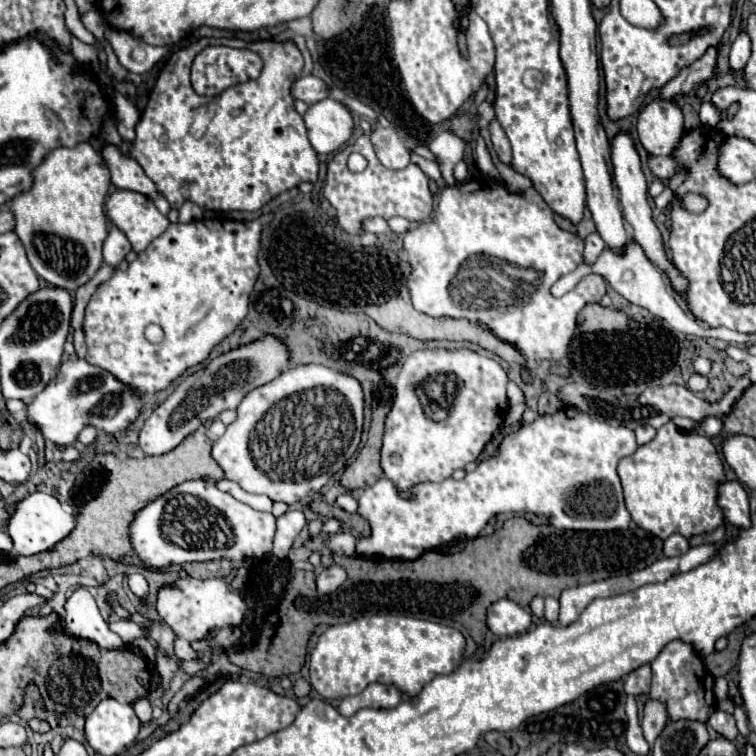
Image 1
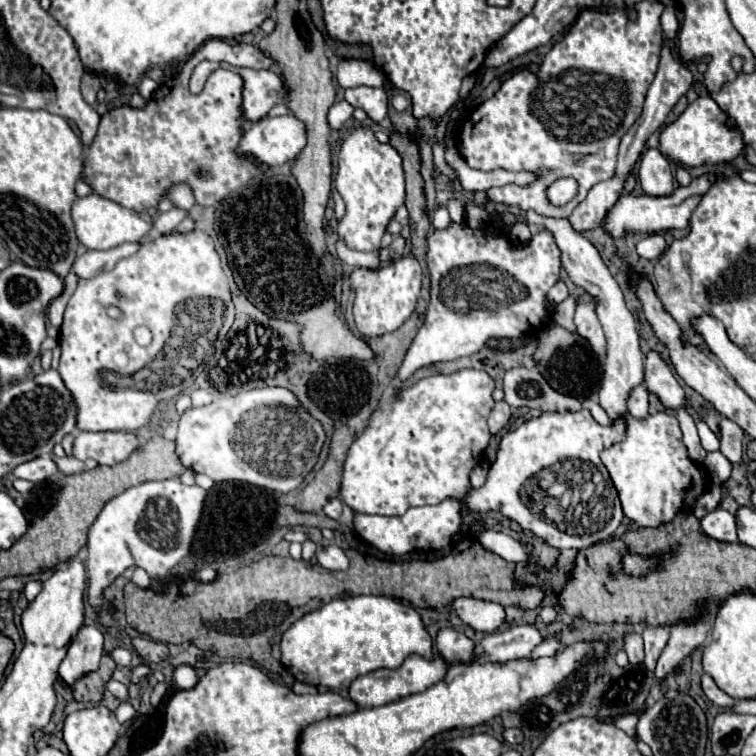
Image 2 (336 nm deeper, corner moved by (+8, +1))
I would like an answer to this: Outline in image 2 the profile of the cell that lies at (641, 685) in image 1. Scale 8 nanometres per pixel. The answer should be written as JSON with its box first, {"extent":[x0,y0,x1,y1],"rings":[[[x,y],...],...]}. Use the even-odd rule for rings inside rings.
{"extent":[624,633,644,665],"rings":[[[628,633],[624,637],[624,651],[626,651],[626,655],[628,655],[632,665],[640,663],[636,659],[644,661],[644,647],[642,647],[642,641],[640,641],[640,633]]]}

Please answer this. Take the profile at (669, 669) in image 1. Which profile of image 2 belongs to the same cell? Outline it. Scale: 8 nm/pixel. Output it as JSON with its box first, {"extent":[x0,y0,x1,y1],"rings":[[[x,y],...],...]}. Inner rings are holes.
{"extent":[642,625,668,669],"rings":[[[646,625],[646,629],[642,631],[642,637],[644,637],[644,653],[646,653],[644,663],[648,665],[648,669],[654,669],[664,645],[668,643],[668,629],[662,625],[656,625],[656,627]]]}

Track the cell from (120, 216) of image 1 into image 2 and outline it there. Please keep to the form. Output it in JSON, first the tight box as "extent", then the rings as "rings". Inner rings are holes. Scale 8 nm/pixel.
{"extent":[72,193,152,251],"rings":[[[90,193],[88,197],[74,201],[72,219],[74,219],[74,227],[76,227],[76,237],[86,249],[106,251],[106,249],[118,247],[122,243],[140,241],[152,229],[152,223],[144,221],[136,211],[130,211],[130,209],[126,209],[126,207],[122,207],[110,199],[104,199],[96,193]]]}

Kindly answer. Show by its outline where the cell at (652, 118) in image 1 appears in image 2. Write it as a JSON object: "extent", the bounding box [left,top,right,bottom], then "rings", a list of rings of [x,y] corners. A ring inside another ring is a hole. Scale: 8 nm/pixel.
{"extent":[638,149,674,197],"rings":[[[646,149],[638,165],[640,187],[650,197],[670,195],[674,191],[674,175],[670,161],[660,153],[660,149]]]}

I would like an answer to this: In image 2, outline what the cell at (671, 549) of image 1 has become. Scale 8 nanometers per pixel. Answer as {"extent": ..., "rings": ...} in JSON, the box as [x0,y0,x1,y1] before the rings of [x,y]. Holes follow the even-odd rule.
{"extent":[700,509,738,543],"rings":[[[714,509],[710,511],[702,521],[700,521],[702,529],[710,535],[710,537],[716,537],[718,541],[732,541],[736,543],[738,541],[738,535],[736,535],[736,515],[732,515],[730,511],[724,511],[724,509]]]}

